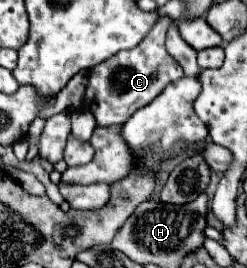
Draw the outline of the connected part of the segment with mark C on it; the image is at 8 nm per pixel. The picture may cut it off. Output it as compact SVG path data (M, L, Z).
M162 18L150 30L150 34L132 50L124 50L114 54L112 58L96 64L88 70L88 86L82 100L82 106L92 112L98 126L114 126L124 124L138 108L150 104L170 82L184 76L182 66L166 54L166 32L172 24L172 18Z

